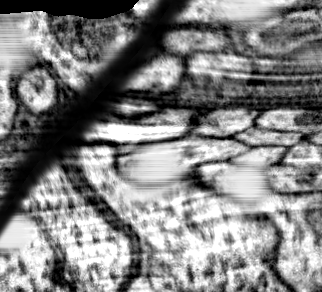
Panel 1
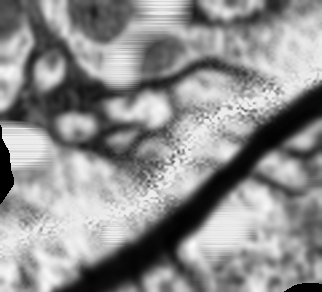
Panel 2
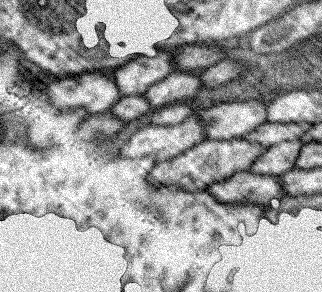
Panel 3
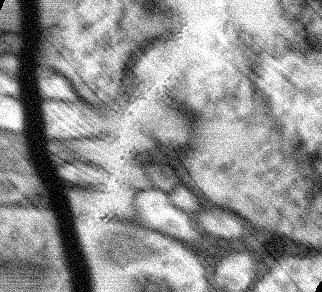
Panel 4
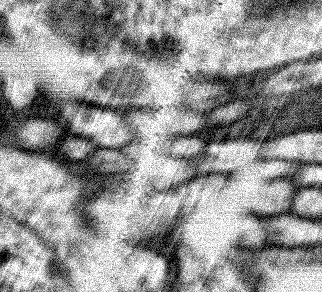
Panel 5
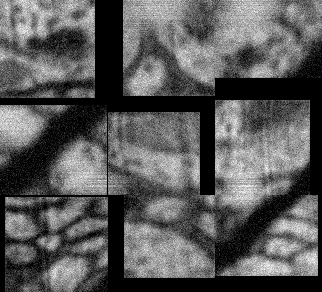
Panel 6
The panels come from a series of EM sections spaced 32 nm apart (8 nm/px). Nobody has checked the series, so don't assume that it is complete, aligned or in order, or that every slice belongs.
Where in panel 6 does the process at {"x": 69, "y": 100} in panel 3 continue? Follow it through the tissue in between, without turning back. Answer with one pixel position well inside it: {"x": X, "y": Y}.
{"x": 14, "y": 226}

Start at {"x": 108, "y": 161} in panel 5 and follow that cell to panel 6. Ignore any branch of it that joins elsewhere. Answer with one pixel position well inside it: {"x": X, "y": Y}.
{"x": 15, "y": 254}

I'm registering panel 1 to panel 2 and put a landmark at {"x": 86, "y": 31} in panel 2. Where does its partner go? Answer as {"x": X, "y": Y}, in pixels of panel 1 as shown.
{"x": 72, "y": 50}

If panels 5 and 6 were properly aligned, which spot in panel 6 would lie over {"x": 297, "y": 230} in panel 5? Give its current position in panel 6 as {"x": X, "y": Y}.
{"x": 269, "y": 266}

